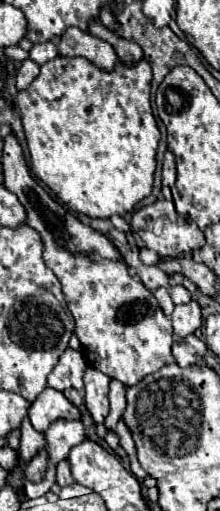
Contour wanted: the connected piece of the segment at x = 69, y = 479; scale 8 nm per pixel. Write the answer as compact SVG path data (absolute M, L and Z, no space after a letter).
M63 460L57 464L57 484L63 488L63 486L69 486L73 484L73 476L71 476L71 470L69 470L69 462Z

